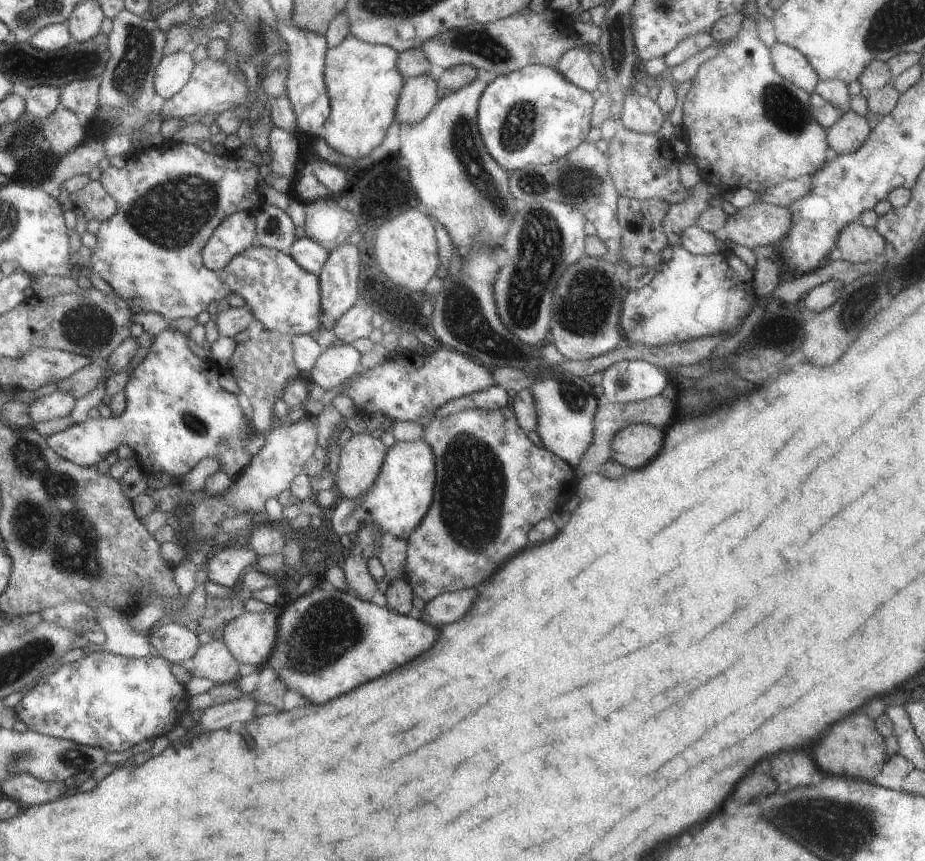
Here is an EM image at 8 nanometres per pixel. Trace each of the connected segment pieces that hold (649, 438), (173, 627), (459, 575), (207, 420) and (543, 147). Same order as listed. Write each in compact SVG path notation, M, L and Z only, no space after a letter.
M646 423L625 426L612 437L611 458L628 471L641 469L660 452L663 433L664 430Z
M176 623L164 624L147 635L158 656L178 666L191 659L200 646L196 632Z
M510 405L499 408L498 410L486 409L464 409L460 412L449 414L445 417L434 417L424 428L421 436L427 445L430 445L435 458L435 489L432 504L422 519L422 522L408 535L407 538L407 557L404 561L405 574L404 579L412 587L415 597L421 598L425 603L431 601L432 598L448 591L469 589L475 587L476 584L484 582L502 562L506 562L510 556L514 556L516 552L524 550L528 544L528 530L538 524L542 518L551 518L551 514L555 511L561 511L571 496L575 495L577 490L576 470L560 457L551 453L544 446L537 446L518 423Z
M170 328L154 336L148 355L131 372L128 384L123 388L127 403L116 417L88 417L84 422L70 425L66 430L46 437L48 446L66 460L81 467L94 467L105 460L120 444L134 448L136 464L149 476L159 471L176 476L190 472L202 458L212 456L218 459L219 470L233 479L252 460L246 449L248 436L254 433L248 428L248 420L238 402L238 394L224 390L219 383L223 368L212 359L199 358L188 345L187 335Z
M526 65L507 75L498 75L482 91L477 106L477 127L490 156L507 172L524 165L547 165L580 146L590 132L595 99L590 92L568 82L555 68Z

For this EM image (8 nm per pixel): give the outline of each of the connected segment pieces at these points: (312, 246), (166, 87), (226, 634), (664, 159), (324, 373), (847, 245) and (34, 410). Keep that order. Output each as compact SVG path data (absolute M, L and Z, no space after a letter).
M304 236L297 238L289 248L289 255L294 262L301 266L307 273L317 275L324 266L331 251L311 238Z
M174 50L163 56L155 70L155 93L165 99L174 96L188 82L194 65L191 53L183 50Z
M271 608L265 612L244 611L240 616L227 622L219 631L219 635L226 643L231 655L239 662L265 666L274 645L276 644L278 617Z
M620 126L609 140L607 158L608 170L616 190L622 197L638 201L650 201L659 198L669 202L669 206L685 201L689 189L680 181L678 171L681 151L677 141L659 137L657 133L639 133Z
M350 344L332 345L324 349L307 377L329 393L360 370L360 356Z
M860 220L849 222L837 236L838 252L842 260L865 263L884 255L885 238L874 227L862 225Z
M57 389L56 392L33 400L29 404L29 415L32 422L49 421L69 416L76 399L68 392Z

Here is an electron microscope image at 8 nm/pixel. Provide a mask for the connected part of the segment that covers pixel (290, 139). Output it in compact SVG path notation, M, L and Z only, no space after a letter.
M274 127L268 135L268 148L272 160L269 168L279 176L295 178L296 164L298 164L298 139L290 131Z

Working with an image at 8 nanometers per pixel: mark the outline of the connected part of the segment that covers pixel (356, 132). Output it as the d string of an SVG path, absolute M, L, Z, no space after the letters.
M348 34L335 47L325 52L324 80L330 99L330 114L320 135L340 154L354 159L368 156L395 121L397 102L405 78L397 67L399 52L386 45L361 41Z

